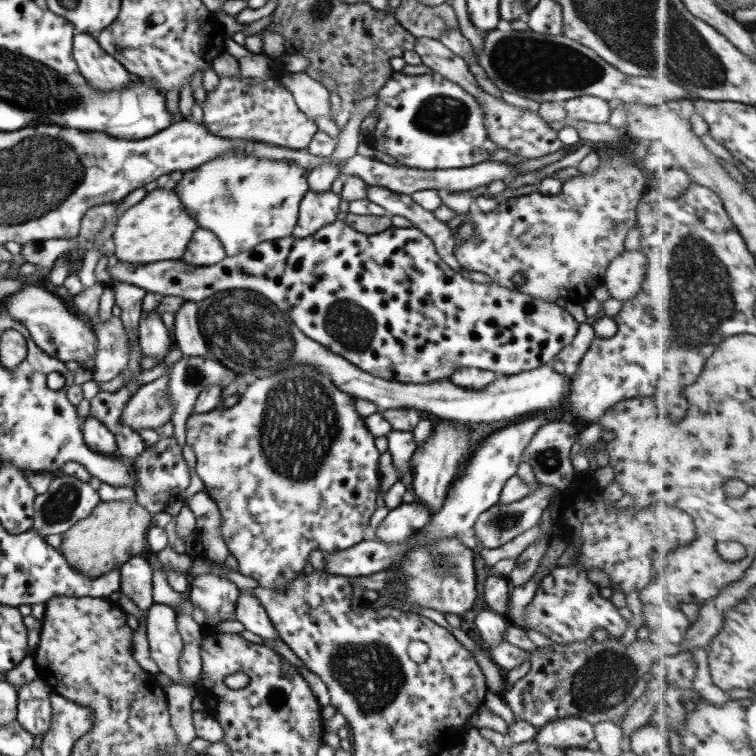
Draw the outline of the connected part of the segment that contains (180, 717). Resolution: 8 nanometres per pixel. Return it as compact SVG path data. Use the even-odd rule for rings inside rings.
M175 683L165 688L170 724L180 744L184 746L196 739L196 728L192 718L192 701L197 693L196 687Z

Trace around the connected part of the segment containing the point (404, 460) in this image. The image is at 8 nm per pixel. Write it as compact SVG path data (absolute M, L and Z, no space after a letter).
M392 430L386 438L388 440L387 450L391 454L393 465L398 470L399 480L407 480L407 472L418 447L414 435L412 431Z

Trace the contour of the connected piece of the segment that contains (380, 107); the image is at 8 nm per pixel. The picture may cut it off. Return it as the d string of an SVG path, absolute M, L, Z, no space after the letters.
M393 71L392 76L377 88L376 114L378 121L369 136L369 145L392 156L404 167L422 170L466 168L488 161L498 150L485 127L485 112L476 97L466 92L458 83L444 78L440 73L407 75Z

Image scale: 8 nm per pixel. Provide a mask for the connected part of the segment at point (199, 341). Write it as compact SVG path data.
M186 302L175 312L174 347L188 358L204 358L208 355L208 345L198 326L198 305Z

